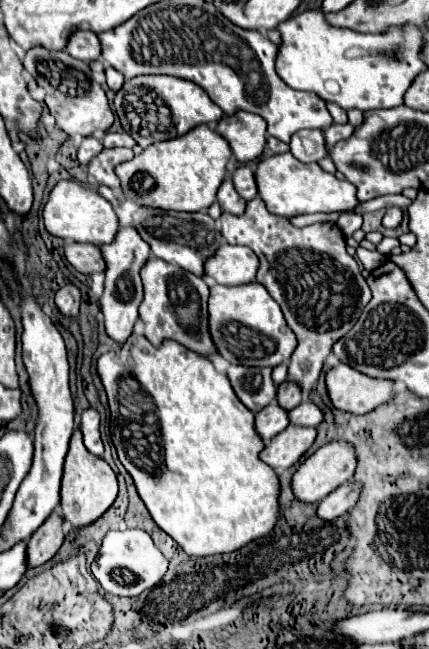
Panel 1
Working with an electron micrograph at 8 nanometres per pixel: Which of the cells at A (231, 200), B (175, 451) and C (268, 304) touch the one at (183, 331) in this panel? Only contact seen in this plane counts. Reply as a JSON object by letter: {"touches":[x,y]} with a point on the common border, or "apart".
{"A":"apart","B":{"touches":[176,342]},"C":{"touches":[208,319]}}

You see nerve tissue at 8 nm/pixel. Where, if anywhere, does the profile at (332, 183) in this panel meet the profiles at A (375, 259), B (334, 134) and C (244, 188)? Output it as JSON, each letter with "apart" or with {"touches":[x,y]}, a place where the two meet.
{"A":"apart","B":"apart","C":{"touches":[256,183]}}

